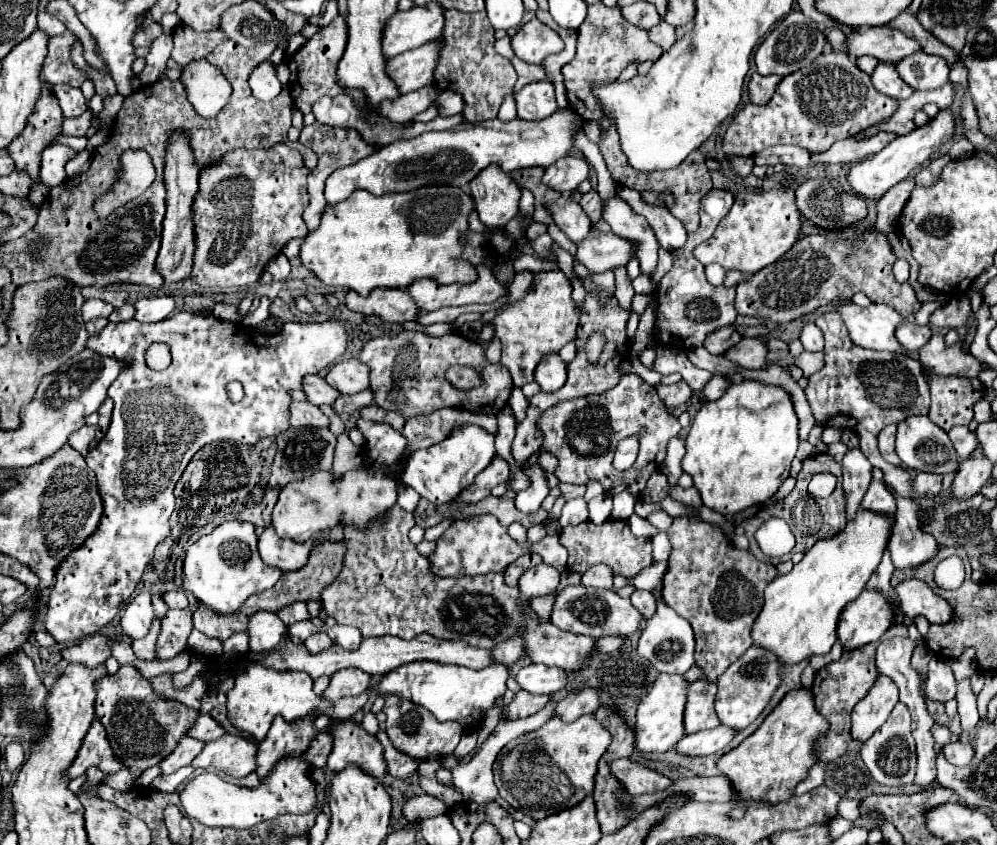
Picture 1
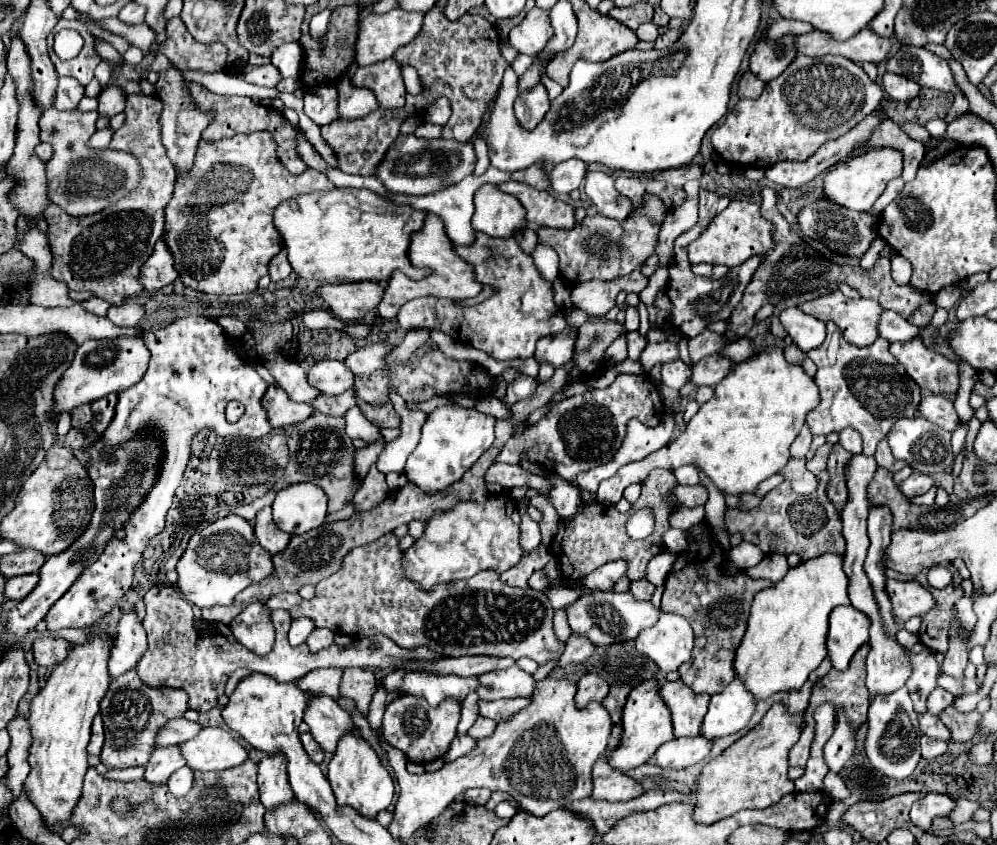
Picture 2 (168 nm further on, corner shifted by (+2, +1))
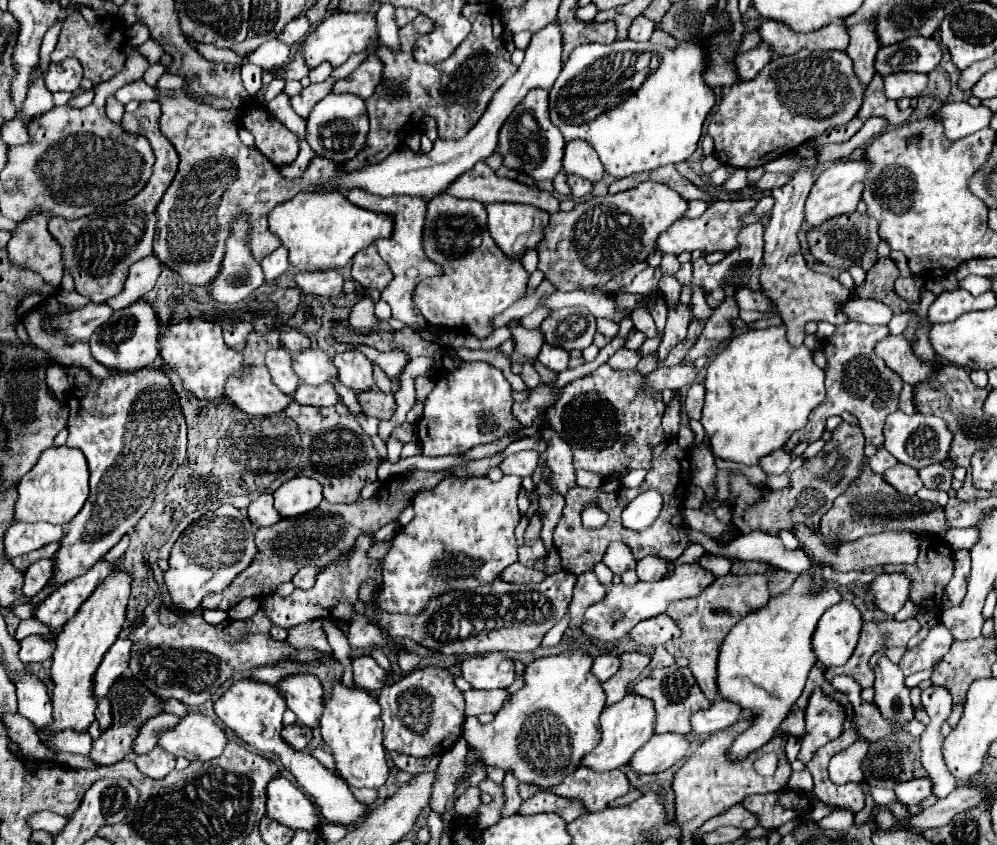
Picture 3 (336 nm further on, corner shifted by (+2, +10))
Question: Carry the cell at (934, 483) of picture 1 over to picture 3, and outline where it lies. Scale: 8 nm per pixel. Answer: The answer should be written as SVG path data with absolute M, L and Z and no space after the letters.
M895 464L893 468L885 470L881 474L881 478L891 484L897 492L905 494L905 496L913 496L917 494L917 490L923 486L919 476L917 476L917 470L915 468L907 468L905 464Z

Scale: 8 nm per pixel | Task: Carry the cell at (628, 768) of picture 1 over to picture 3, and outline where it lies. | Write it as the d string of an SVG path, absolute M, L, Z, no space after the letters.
M579 766L575 772L565 776L557 788L549 788L549 792L579 800L587 812L601 812L609 806L611 800L629 792L629 780L623 770L609 772L593 772L585 766Z

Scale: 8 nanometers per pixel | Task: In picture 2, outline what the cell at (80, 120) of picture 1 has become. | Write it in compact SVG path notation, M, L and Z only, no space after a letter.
M47 109L41 119L41 141L53 145L55 155L47 163L47 195L51 203L57 203L69 215L91 215L103 211L111 203L125 197L131 189L135 189L141 167L137 159L123 151L109 151L109 149L89 149L85 143L95 133L97 111L57 111Z

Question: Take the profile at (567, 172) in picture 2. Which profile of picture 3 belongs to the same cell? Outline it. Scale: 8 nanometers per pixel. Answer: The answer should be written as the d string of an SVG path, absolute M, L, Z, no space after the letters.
M569 174L567 178L569 178L569 186L571 186L575 198L583 198L583 196L587 196L587 194L593 192L593 182L583 180L583 178L575 176L575 174Z

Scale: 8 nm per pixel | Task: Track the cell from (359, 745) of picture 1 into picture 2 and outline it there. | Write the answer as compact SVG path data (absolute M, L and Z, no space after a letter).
M331 697L311 701L303 721L311 727L311 735L327 753L335 753L337 741L341 741L343 735L359 735L359 729L353 723L351 715L341 709Z

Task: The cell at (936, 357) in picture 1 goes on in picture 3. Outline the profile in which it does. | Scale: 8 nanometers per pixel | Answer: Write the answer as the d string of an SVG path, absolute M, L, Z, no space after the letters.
M903 334L887 336L875 344L877 358L881 358L891 372L895 372L907 384L919 384L927 380L927 376L937 368L937 364L921 362L913 352L909 340Z

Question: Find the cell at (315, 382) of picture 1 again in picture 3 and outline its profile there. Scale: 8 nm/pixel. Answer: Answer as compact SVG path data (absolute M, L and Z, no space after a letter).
M281 348L269 350L265 354L265 366L267 366L269 374L271 374L273 384L281 392L291 396L295 392L295 388L299 386L299 378L293 374L293 368L291 368L291 356Z

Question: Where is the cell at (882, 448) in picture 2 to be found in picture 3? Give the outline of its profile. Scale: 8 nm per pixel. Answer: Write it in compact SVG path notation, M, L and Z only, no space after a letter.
M879 448L877 454L873 458L869 458L869 468L875 472L875 474L883 474L885 470L889 470L891 466L895 466L897 460L893 456L889 456L889 452L885 448Z

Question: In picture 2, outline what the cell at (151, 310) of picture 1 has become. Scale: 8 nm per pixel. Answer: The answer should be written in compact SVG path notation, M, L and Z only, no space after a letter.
M125 301L123 305L113 305L107 313L107 319L119 327L133 327L145 315L145 305L137 301Z

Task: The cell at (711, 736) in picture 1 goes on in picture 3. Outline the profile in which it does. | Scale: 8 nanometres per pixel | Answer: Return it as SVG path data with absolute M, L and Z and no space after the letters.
M661 734L653 736L645 746L641 746L633 760L629 760L629 770L635 774L655 774L663 772L675 762L679 762L689 748L685 736L679 734Z

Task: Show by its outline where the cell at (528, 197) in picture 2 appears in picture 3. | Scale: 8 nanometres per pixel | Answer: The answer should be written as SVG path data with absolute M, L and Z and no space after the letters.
M485 162L475 164L469 172L465 172L461 178L449 184L445 194L455 198L473 198L483 204L515 202L515 204L537 206L545 212L559 210L559 200L553 198L549 192L529 188L517 180L499 178Z

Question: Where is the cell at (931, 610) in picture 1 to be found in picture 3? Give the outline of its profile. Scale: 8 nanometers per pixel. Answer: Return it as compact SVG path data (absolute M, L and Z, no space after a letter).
M881 574L871 582L869 590L873 592L877 610L889 616L899 612L905 600L909 600L909 580L901 574Z

